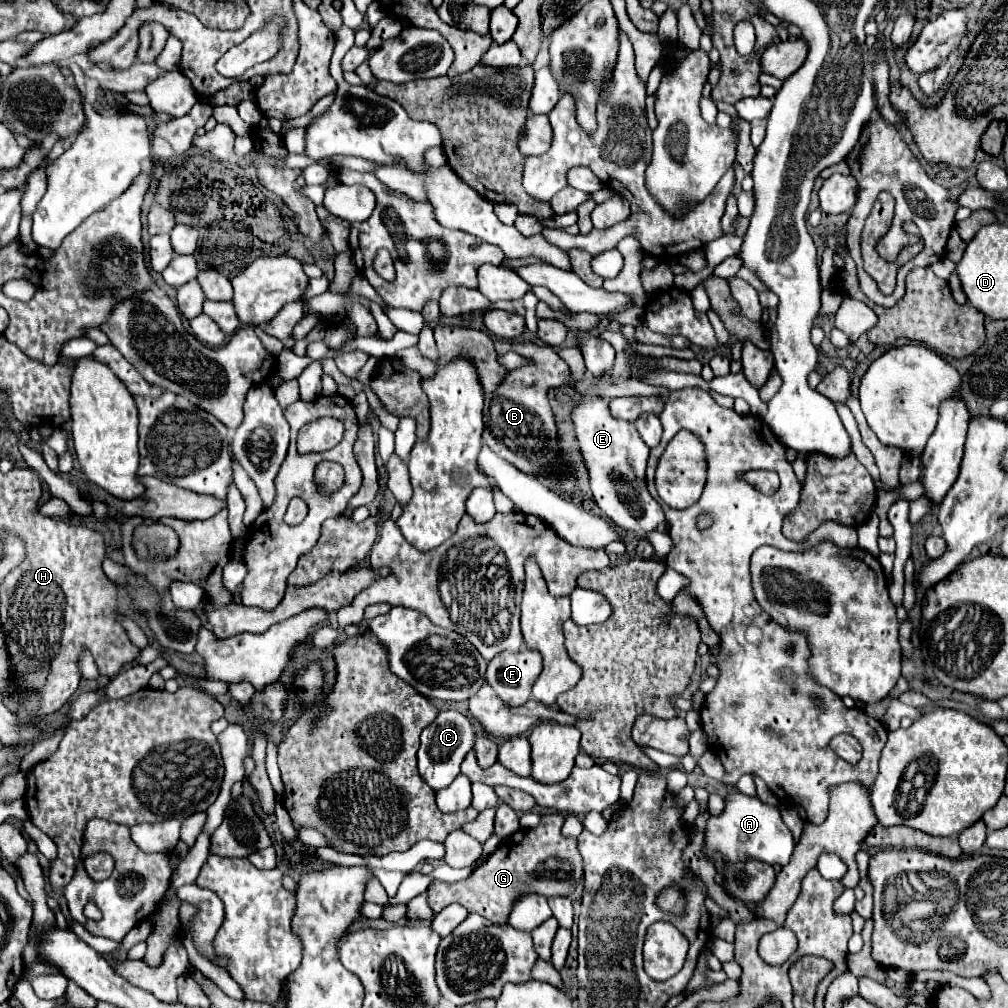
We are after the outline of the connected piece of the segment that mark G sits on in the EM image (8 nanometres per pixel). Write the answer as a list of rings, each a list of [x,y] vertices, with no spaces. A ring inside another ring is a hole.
[[[547,814],[537,828],[517,830],[511,838],[505,838],[468,878],[454,883],[433,879],[427,889],[431,910],[437,914],[457,902],[469,912],[477,912],[489,922],[503,926],[507,924],[511,906],[523,894],[543,894],[545,898],[571,896],[583,878],[583,862],[577,850],[577,838],[565,838],[561,834],[563,822],[565,816]]]

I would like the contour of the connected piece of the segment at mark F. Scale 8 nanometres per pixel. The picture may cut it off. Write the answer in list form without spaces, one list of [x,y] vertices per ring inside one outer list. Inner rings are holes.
[[[521,648],[519,652],[503,652],[497,654],[485,672],[485,680],[487,684],[497,692],[497,696],[509,704],[509,706],[523,706],[529,698],[531,698],[531,686],[535,682],[535,678],[541,672],[541,654],[537,650],[529,650],[529,648]]]

